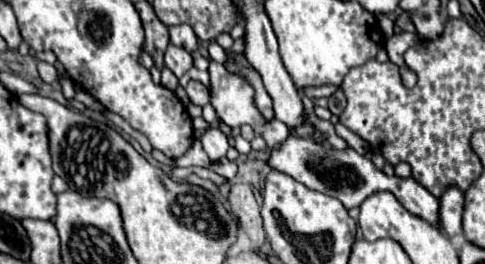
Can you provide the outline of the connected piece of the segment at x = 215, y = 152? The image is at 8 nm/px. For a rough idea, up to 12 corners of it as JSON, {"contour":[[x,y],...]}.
{"contour":[[207,129],[201,143],[211,161],[221,161],[229,149],[225,133]]}

